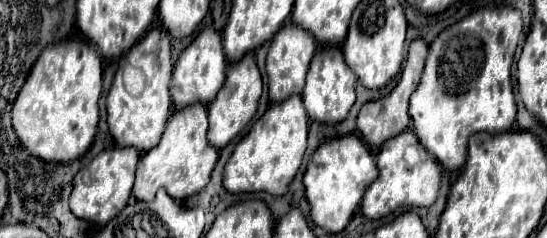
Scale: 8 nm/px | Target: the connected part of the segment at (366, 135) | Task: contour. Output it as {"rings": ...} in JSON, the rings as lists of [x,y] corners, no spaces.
{"rings":[[[415,39],[411,41],[411,47],[409,47],[409,53],[407,53],[407,61],[403,65],[403,71],[401,71],[401,77],[399,77],[399,83],[395,85],[395,89],[381,97],[381,99],[373,99],[373,101],[367,101],[361,111],[359,111],[359,117],[357,117],[357,129],[361,133],[361,137],[373,145],[373,147],[379,147],[383,145],[389,137],[405,131],[409,127],[409,97],[411,93],[417,89],[419,85],[419,77],[421,77],[421,71],[425,67],[425,59],[427,59],[427,51],[429,51],[429,45],[425,43],[425,39]]]}

